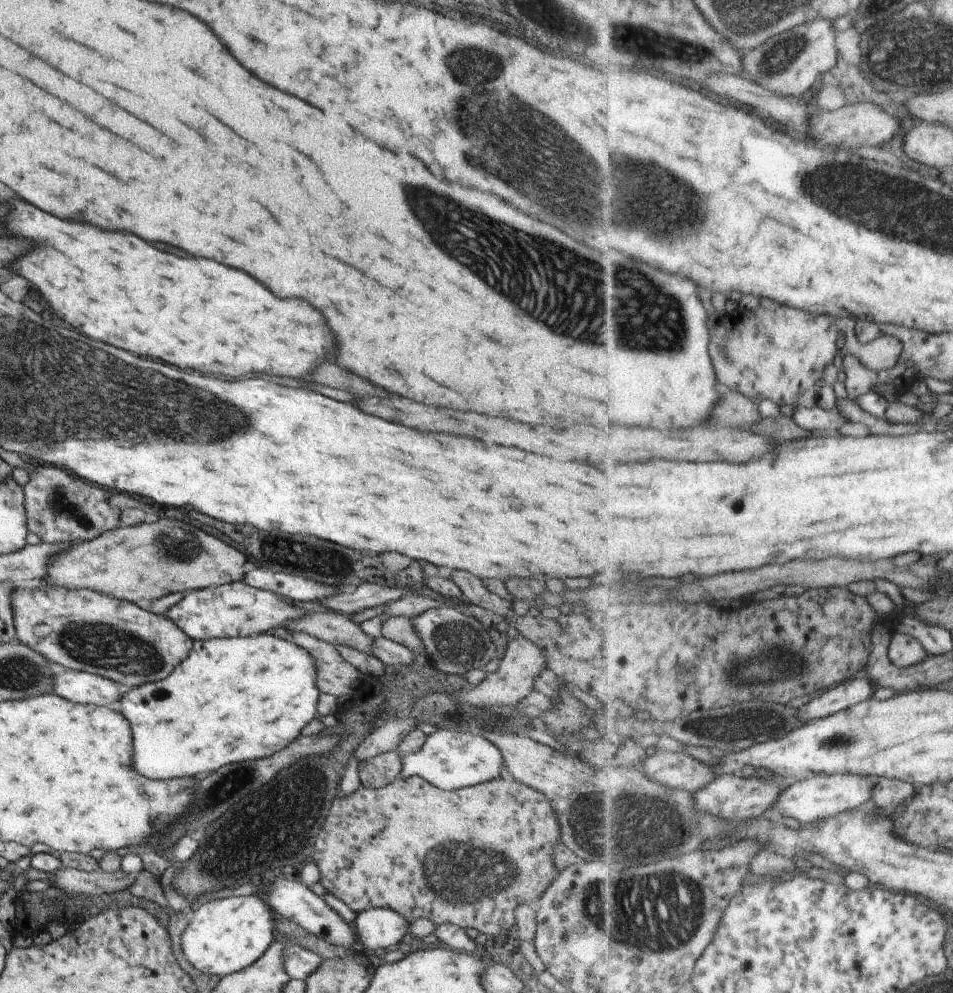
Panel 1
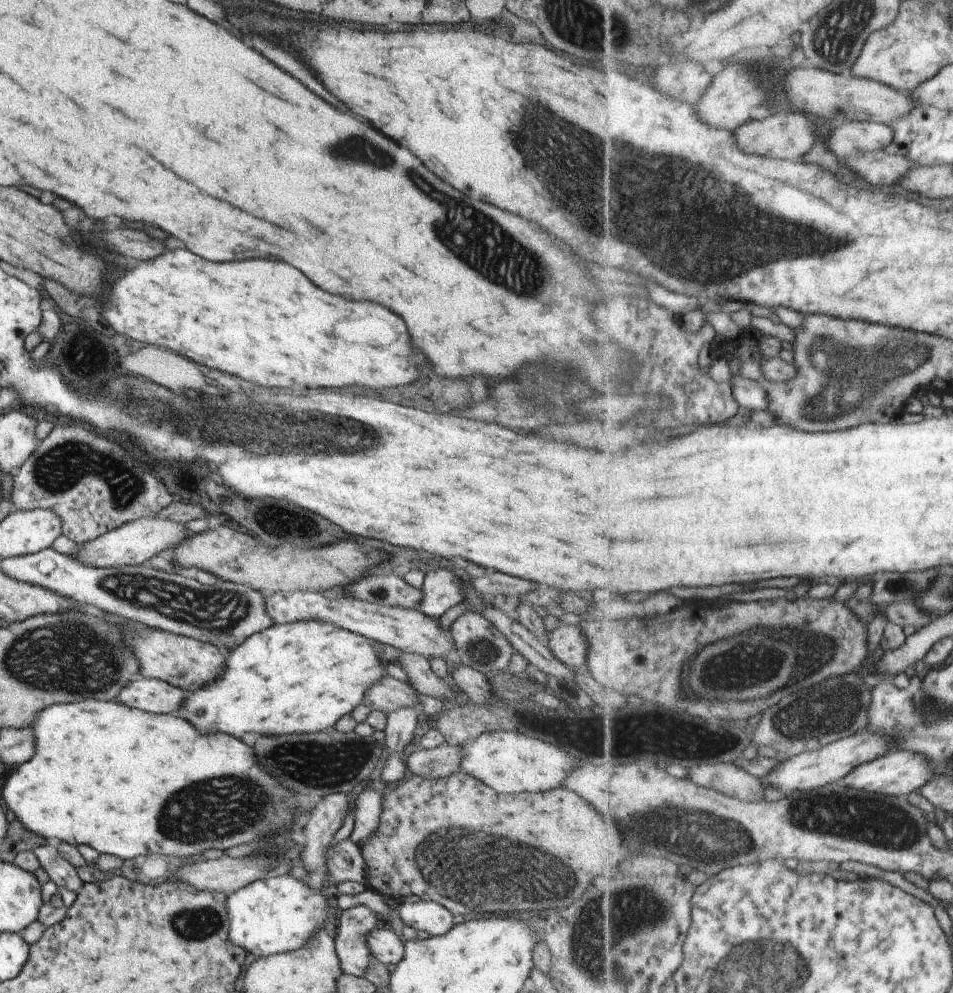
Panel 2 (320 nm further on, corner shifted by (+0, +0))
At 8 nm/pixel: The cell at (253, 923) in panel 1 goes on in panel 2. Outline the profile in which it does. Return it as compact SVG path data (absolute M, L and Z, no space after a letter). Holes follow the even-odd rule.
M287 873L257 879L237 889L227 895L224 907L232 945L260 957L294 951L314 937L318 929L331 931L337 912L332 899Z

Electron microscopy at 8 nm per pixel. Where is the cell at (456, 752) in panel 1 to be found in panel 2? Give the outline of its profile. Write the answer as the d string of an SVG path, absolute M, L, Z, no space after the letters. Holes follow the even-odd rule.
M491 731L477 734L472 744L462 747L460 768L467 770L477 780L491 786L495 792L519 794L519 792L545 792L561 786L577 764L577 758L569 758L561 748L519 732Z

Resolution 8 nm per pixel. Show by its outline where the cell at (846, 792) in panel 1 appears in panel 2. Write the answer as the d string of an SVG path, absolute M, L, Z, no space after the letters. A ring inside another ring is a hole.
M899 750L887 753L885 756L869 761L864 765L859 765L842 782L859 790L900 797L911 794L911 792L919 793L919 790L935 778L937 778L936 772L929 757L917 751Z

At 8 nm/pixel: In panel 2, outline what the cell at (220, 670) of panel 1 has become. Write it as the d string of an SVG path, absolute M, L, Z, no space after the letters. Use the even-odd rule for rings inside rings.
M309 619L306 621L297 621L290 623L281 623L255 633L245 639L245 642L238 644L235 650L227 656L225 660L225 670L221 678L215 678L213 681L201 685L199 689L192 693L185 692L184 701L180 710L177 712L183 719L187 719L198 731L202 733L218 732L223 734L231 734L235 738L239 738L241 734L291 734L295 733L316 733L317 731L331 730L335 722L350 712L357 706L362 704L363 695L369 687L375 685L386 674L385 663L381 664L381 660L377 657L379 650L379 641L372 641L365 638L363 635L336 627L334 624Z

